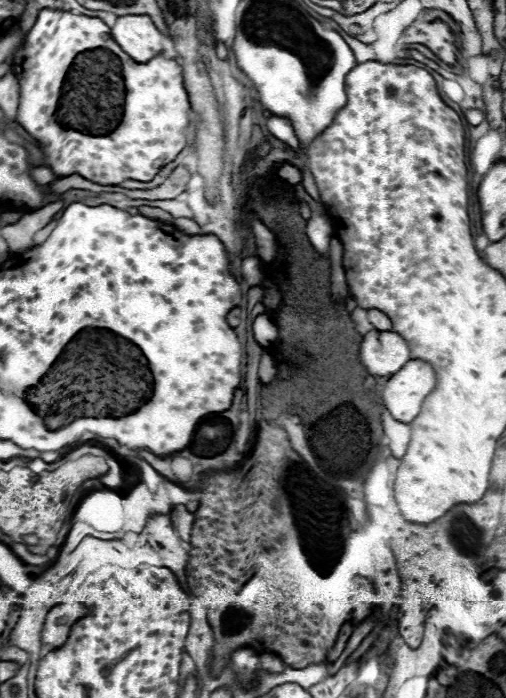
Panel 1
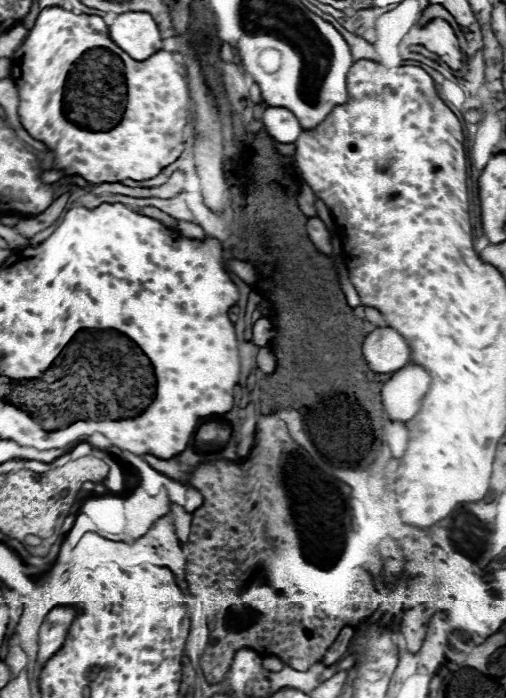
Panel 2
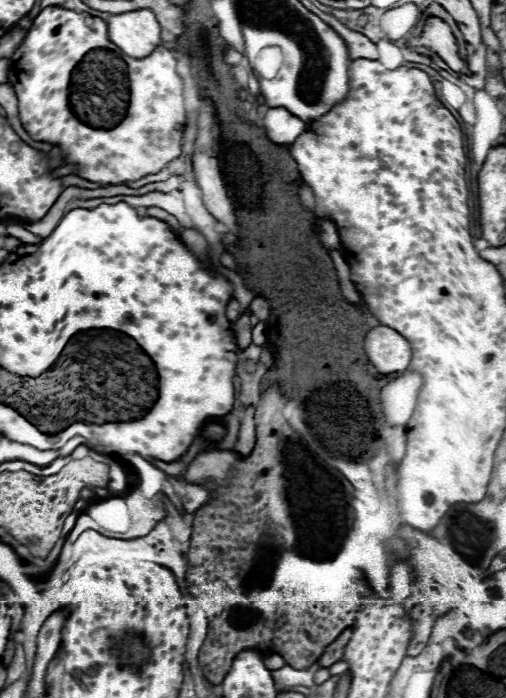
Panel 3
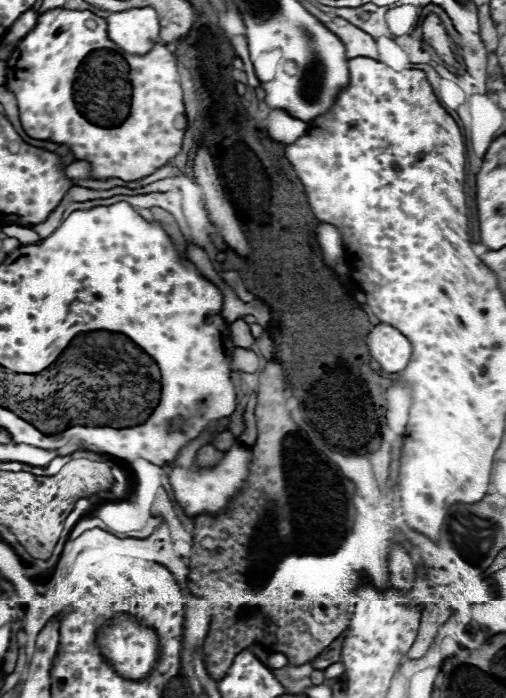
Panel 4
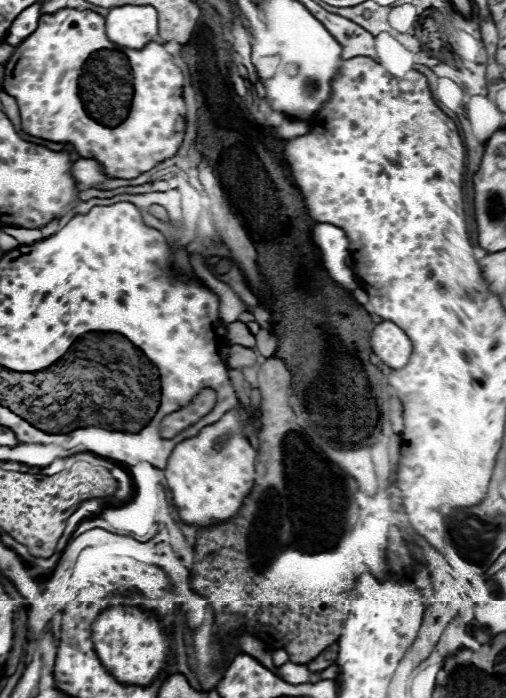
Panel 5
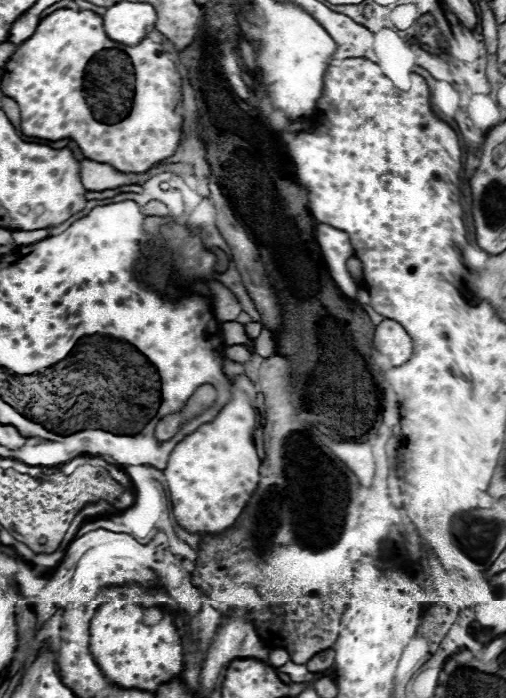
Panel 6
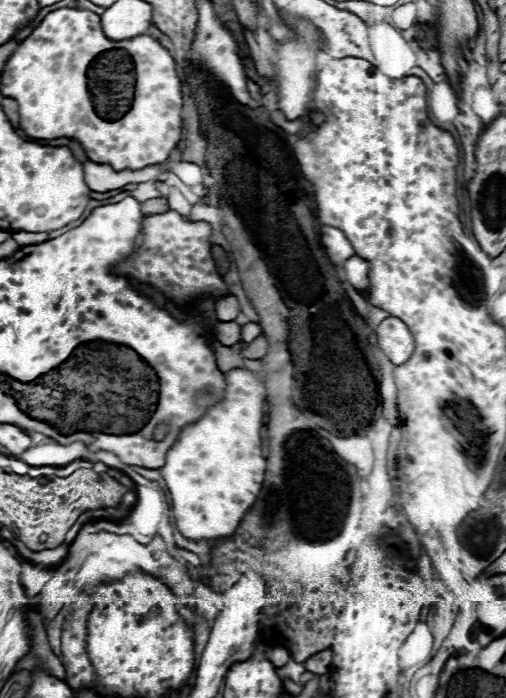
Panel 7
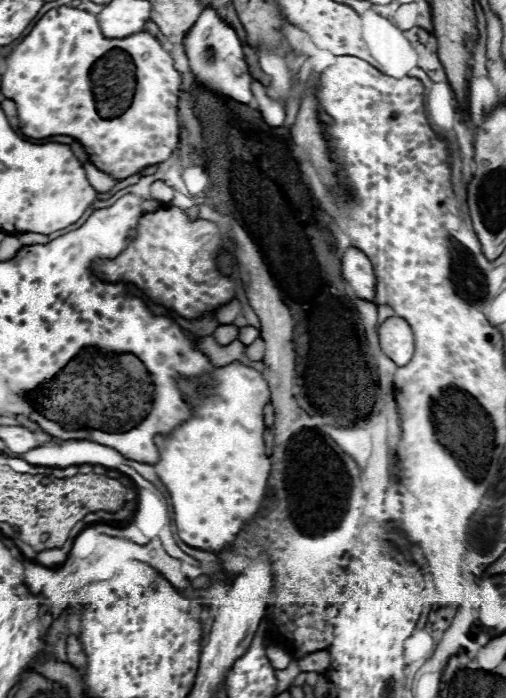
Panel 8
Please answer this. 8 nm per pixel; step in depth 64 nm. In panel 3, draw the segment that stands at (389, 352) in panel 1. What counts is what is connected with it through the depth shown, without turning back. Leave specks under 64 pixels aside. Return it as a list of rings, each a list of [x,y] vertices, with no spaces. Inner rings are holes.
[[[388,326],[372,328],[364,340],[364,352],[382,374],[404,372],[410,364],[410,344]]]

